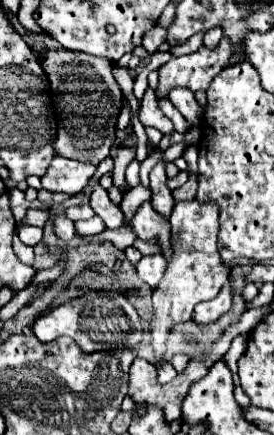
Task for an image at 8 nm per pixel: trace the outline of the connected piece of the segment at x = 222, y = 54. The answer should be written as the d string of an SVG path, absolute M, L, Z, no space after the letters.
M222 37L214 49L202 45L196 53L172 57L158 69L156 97L166 99L172 87L188 87L194 93L206 91L210 81L230 63L236 53L238 47L230 45L230 39Z

